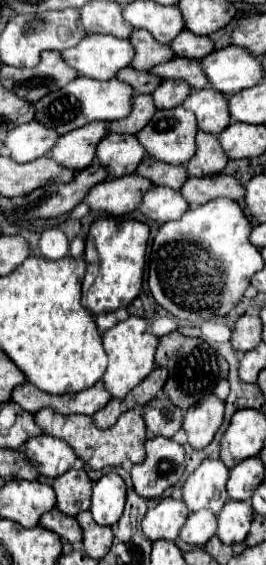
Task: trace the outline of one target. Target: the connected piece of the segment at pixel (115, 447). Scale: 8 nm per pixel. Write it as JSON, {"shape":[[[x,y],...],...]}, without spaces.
{"shape":[[[40,409],[34,415],[36,425],[52,437],[58,437],[62,441],[66,441],[78,459],[82,459],[84,463],[88,463],[92,469],[104,469],[104,467],[118,467],[124,461],[132,461],[134,465],[144,461],[144,441],[146,441],[146,429],[144,429],[144,419],[140,409],[130,409],[128,413],[124,413],[116,425],[112,425],[112,429],[96,429],[96,425],[92,425],[92,417],[86,415],[56,415],[52,413],[52,409]]]}

